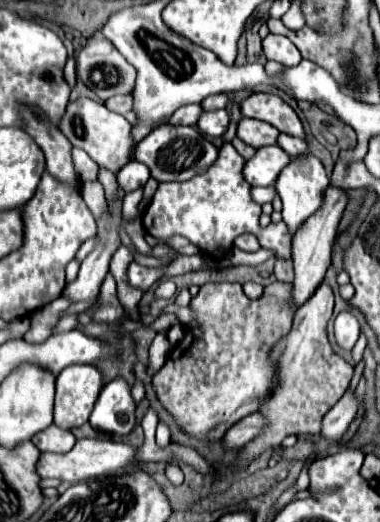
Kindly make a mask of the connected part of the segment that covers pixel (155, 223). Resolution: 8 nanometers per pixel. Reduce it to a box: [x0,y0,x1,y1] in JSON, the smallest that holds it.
[143,143,292,259]

